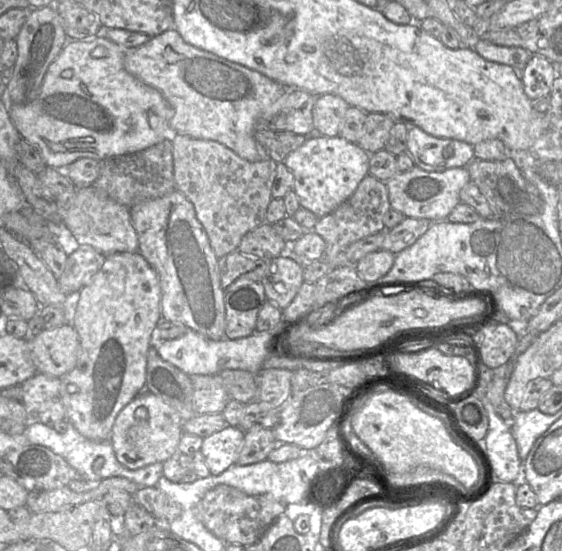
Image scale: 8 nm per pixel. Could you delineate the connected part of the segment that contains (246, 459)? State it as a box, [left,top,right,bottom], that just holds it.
[236,429,277,465]

